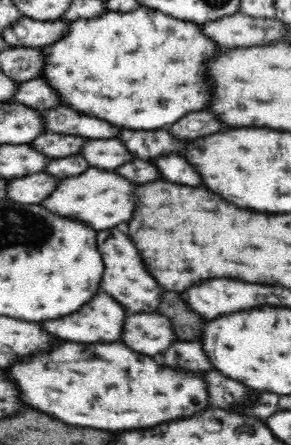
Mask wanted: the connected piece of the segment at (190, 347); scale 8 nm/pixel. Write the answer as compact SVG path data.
M174 342L172 348L166 350L166 354L164 354L164 352L160 352L160 354L162 354L162 356L156 356L156 358L162 358L162 362L164 362L164 364L170 364L170 366L178 366L178 368L194 370L194 372L216 370L214 362L210 362L210 358L208 358L208 354L204 352L204 348L202 348L200 342Z

